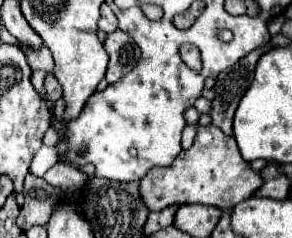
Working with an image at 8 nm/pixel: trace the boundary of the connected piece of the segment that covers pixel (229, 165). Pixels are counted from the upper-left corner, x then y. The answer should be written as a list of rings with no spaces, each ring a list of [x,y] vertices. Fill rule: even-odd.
[[[215,125],[197,127],[197,137],[191,149],[181,151],[173,165],[151,169],[141,179],[141,197],[151,211],[161,211],[175,203],[201,203],[219,209],[231,209],[237,203],[249,199],[263,185],[261,175],[249,167],[241,157],[235,137],[225,135]]]

